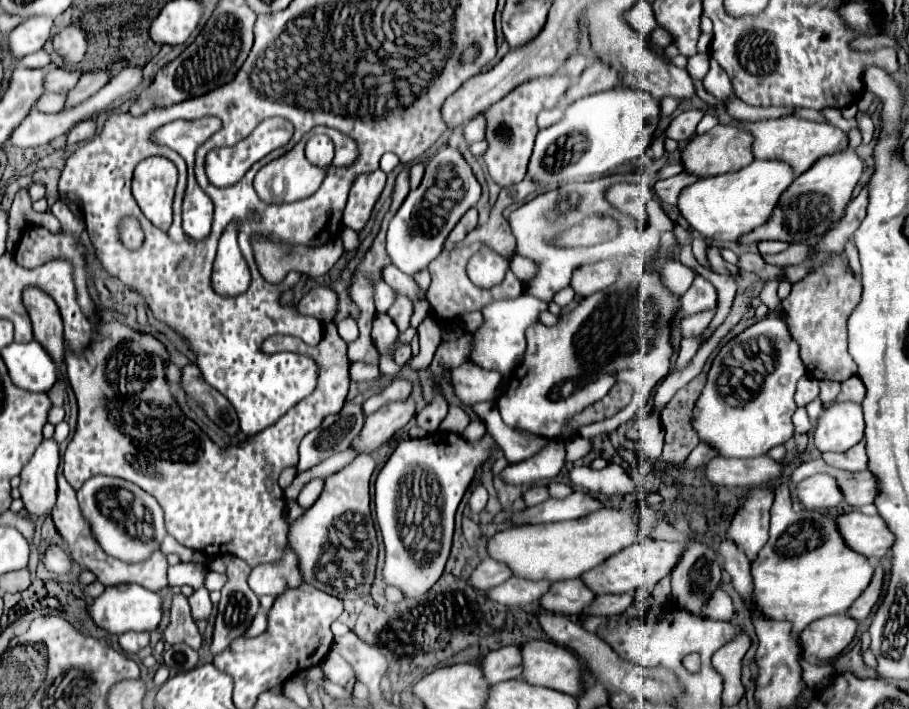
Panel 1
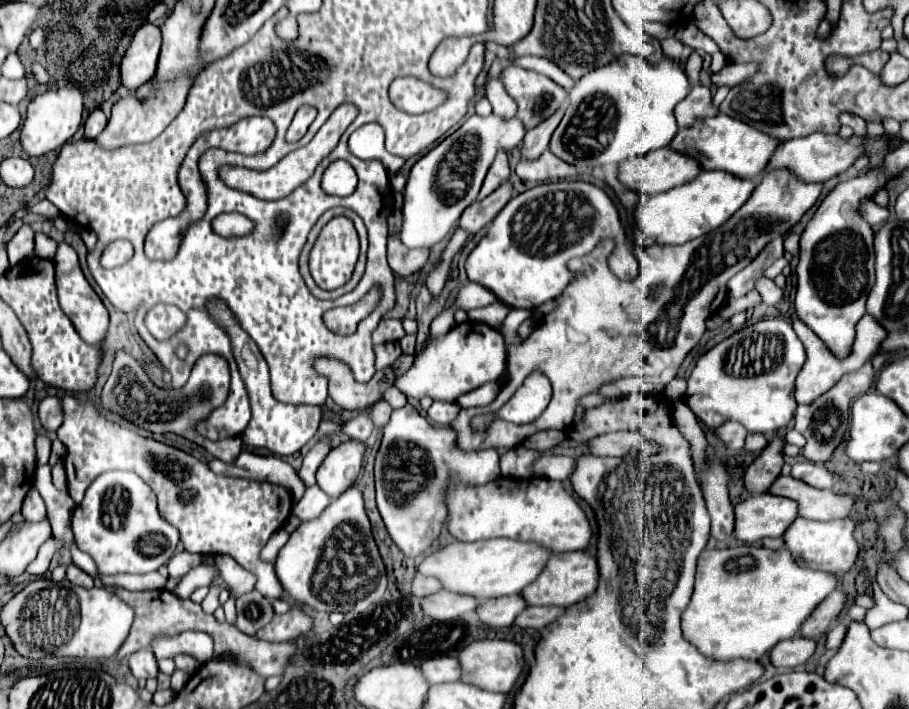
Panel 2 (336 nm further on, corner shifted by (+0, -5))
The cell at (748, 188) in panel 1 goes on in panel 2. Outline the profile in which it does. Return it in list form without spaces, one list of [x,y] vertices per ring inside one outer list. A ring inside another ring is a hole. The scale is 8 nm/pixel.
[[[702,171],[686,185],[646,197],[636,209],[636,223],[644,235],[654,237],[660,245],[682,245],[726,223],[750,199],[754,189],[754,181],[740,179],[728,171]]]

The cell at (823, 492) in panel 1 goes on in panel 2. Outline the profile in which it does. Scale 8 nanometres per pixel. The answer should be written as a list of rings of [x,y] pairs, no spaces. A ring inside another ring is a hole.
[[[772,493],[748,497],[736,505],[736,539],[756,543],[764,537],[782,537],[798,517],[798,503]]]

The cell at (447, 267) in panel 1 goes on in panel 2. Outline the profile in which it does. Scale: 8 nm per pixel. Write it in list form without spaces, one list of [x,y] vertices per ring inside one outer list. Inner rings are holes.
[[[496,301],[494,305],[488,305],[488,307],[482,307],[482,309],[470,309],[468,317],[472,321],[480,321],[480,323],[486,323],[490,327],[496,327],[496,325],[500,325],[504,321],[508,311],[510,311],[508,305]]]

